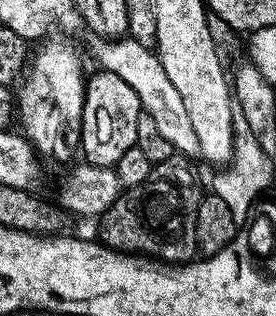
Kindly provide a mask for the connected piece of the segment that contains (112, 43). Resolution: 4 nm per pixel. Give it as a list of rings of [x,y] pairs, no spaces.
[[[128,36],[117,39],[92,37],[90,41],[89,50],[100,63],[98,65],[104,71],[118,75],[127,86],[135,90],[136,96],[140,98],[142,111],[154,119],[158,131],[173,145],[176,153],[187,158],[196,157],[199,154],[199,138],[192,128],[191,118],[188,117],[179,90],[172,85],[171,78],[167,77],[167,72],[156,53]]]

